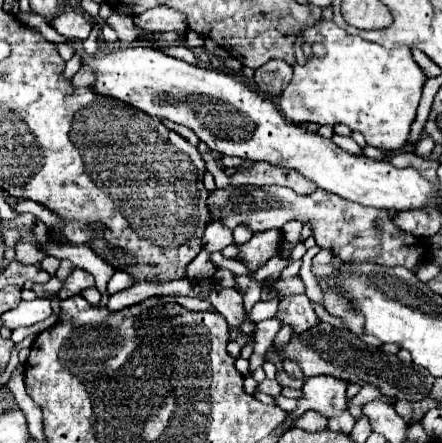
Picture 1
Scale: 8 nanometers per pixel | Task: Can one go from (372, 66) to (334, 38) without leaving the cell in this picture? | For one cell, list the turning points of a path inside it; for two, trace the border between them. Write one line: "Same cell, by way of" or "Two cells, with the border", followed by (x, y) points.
Same cell, by way of (342, 42)

